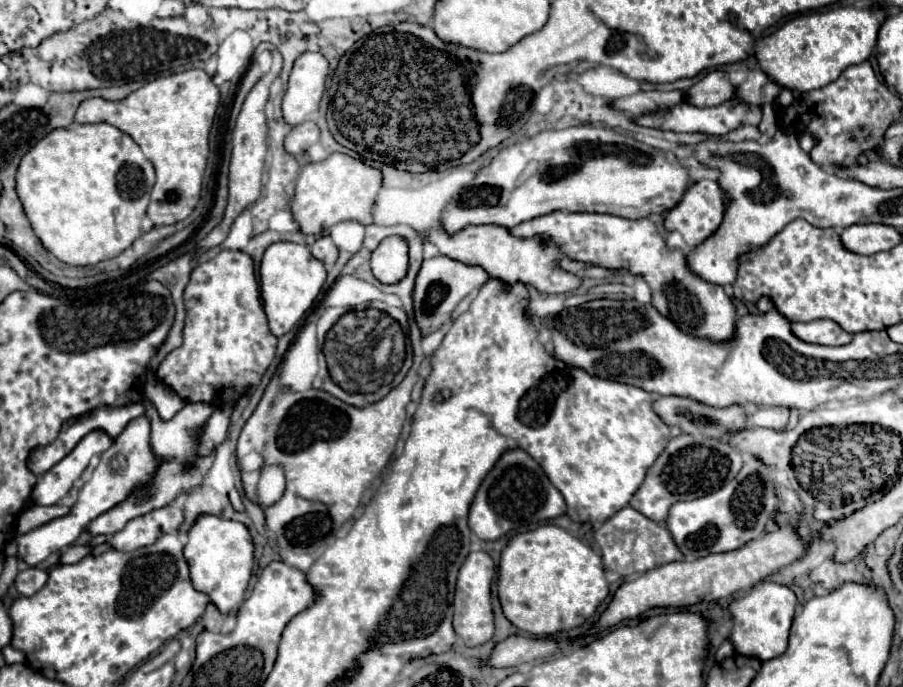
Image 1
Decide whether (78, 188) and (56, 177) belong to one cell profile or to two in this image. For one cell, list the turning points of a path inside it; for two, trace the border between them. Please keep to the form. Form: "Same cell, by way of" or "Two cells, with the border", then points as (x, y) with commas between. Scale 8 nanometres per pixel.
Same cell, by way of (61, 174)

